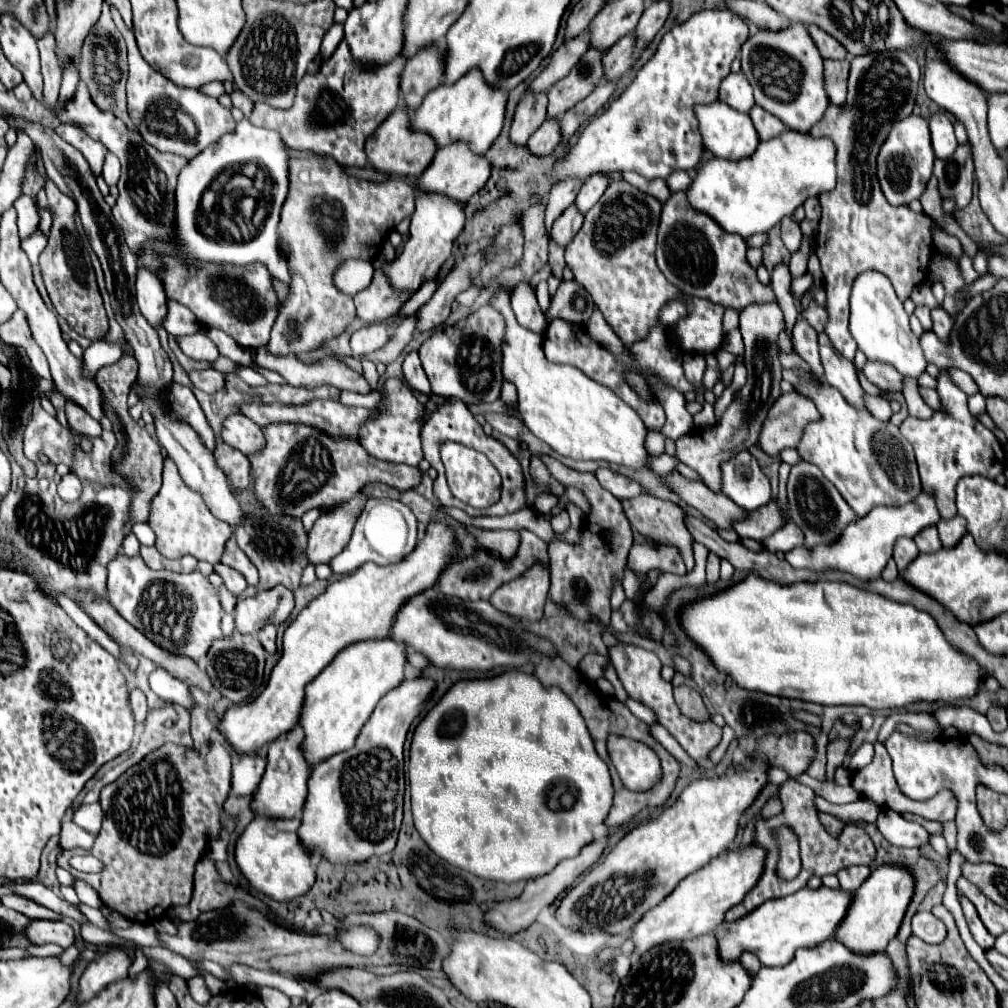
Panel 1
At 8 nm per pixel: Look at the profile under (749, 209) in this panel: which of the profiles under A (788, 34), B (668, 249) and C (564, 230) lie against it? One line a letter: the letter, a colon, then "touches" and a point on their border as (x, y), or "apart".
A: touches (797, 131)
B: touches (710, 219)
C: apart

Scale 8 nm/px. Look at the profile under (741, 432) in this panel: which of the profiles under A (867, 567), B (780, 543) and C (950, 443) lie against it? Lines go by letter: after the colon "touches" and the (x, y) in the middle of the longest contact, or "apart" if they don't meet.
A: apart
B: apart
C: apart

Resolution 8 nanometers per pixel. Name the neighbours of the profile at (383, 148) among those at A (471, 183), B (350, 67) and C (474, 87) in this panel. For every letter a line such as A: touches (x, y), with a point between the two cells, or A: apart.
A: touches (430, 163)
B: touches (375, 130)
C: touches (423, 131)

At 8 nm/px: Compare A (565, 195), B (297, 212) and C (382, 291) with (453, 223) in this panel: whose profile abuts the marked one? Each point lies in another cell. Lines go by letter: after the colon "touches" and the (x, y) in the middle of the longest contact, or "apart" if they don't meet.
A: apart
B: touches (413, 195)
C: touches (392, 284)

